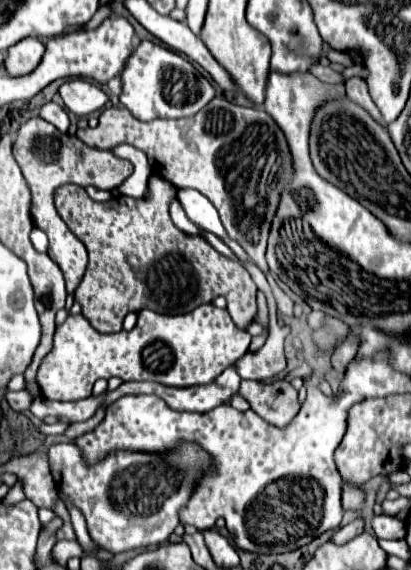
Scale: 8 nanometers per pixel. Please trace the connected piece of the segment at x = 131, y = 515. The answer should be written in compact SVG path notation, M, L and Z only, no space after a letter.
M59 443L49 447L47 459L57 489L83 513L89 537L99 549L111 553L165 543L181 523L179 509L187 503L211 463L211 457L195 443L183 443L163 455L115 451L93 467L81 461L73 443Z

